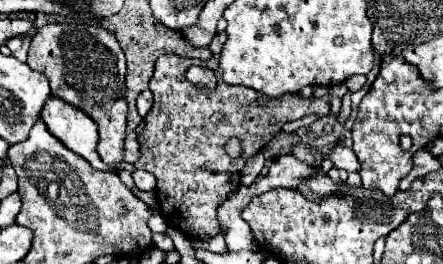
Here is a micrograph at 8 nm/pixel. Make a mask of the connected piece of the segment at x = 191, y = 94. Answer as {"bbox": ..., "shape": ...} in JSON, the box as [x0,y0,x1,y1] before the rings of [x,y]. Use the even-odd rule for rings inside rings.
{"bbox":[136,33,331,239],"shape":[[[218,33],[210,43],[212,57],[208,61],[182,59],[182,57],[176,57],[176,55],[162,55],[156,61],[156,69],[154,69],[154,75],[152,75],[152,81],[150,81],[150,91],[154,93],[154,105],[152,105],[150,113],[146,115],[144,131],[138,135],[138,141],[142,145],[142,149],[140,149],[142,155],[136,161],[136,169],[150,171],[156,177],[156,181],[158,181],[156,193],[158,193],[162,217],[166,219],[166,223],[170,227],[180,229],[190,239],[192,237],[214,237],[214,233],[220,233],[220,225],[218,225],[218,219],[216,219],[218,205],[224,203],[224,199],[232,191],[238,189],[240,169],[244,167],[246,159],[252,157],[254,153],[258,153],[284,123],[298,121],[298,119],[304,119],[308,115],[326,117],[330,113],[331,94],[326,99],[318,99],[318,97],[304,99],[300,93],[298,95],[280,95],[282,99],[268,99],[266,95],[260,95],[256,91],[252,91],[250,87],[228,85],[220,79],[218,79],[218,87],[214,91],[200,91],[200,89],[192,87],[184,77],[188,67],[190,65],[202,65],[202,67],[208,67],[208,69],[216,71],[222,45],[224,45],[224,33]],[[232,137],[240,139],[240,143],[242,143],[242,155],[236,157],[236,159],[230,157],[224,149],[224,145]]]}

